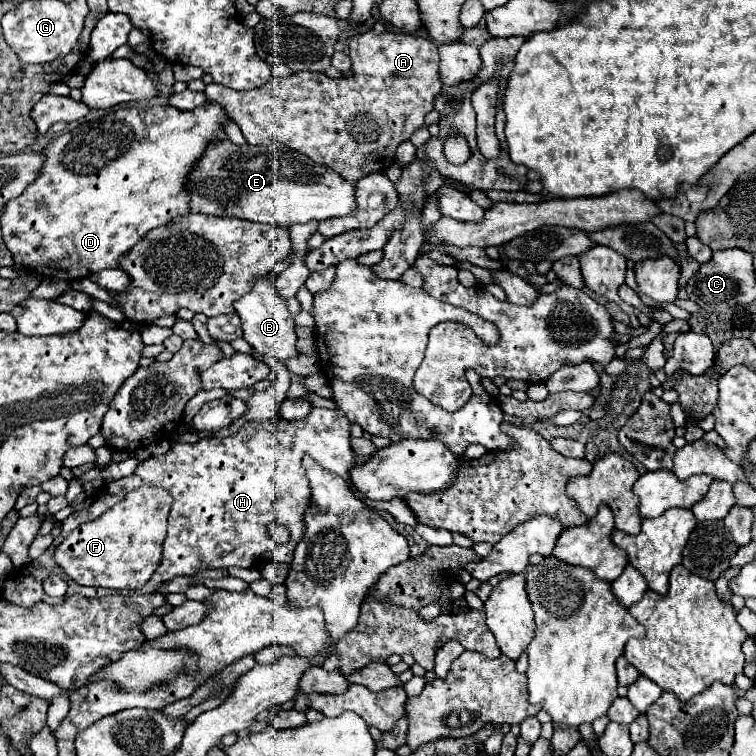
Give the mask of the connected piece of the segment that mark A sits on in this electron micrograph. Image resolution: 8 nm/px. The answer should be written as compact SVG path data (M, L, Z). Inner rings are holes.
M394 31L350 35L350 61L352 75L346 79L330 79L316 71L300 71L286 79L274 77L266 85L250 91L224 89L223 85L211 83L204 92L208 101L220 104L226 115L238 123L246 143L286 145L310 157L314 163L334 169L342 179L356 183L370 173L384 173L394 165L396 147L424 125L424 117L432 111L432 99L440 93L442 81L438 75L438 49L430 39L420 35Z

